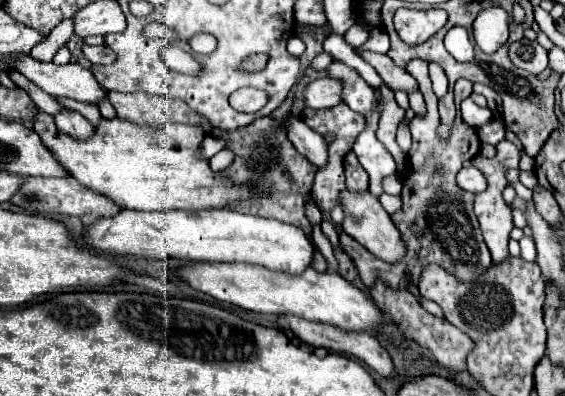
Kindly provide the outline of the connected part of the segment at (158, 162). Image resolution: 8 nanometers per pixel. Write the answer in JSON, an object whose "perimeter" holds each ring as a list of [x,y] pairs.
{"perimeter":[[[40,114],[34,120],[34,130],[42,138],[42,144],[60,160],[62,168],[74,176],[82,186],[108,196],[114,204],[130,210],[210,210],[210,208],[222,208],[224,204],[230,204],[240,198],[250,198],[252,192],[250,188],[238,188],[232,186],[230,180],[222,180],[224,176],[220,172],[210,172],[208,162],[198,158],[198,148],[204,138],[204,132],[198,126],[184,126],[184,124],[174,124],[174,146],[168,142],[170,138],[166,136],[164,130],[152,130],[152,128],[140,128],[134,126],[126,120],[114,118],[102,122],[96,128],[96,134],[90,140],[74,140],[66,134],[62,134],[54,118],[50,114]]]}

